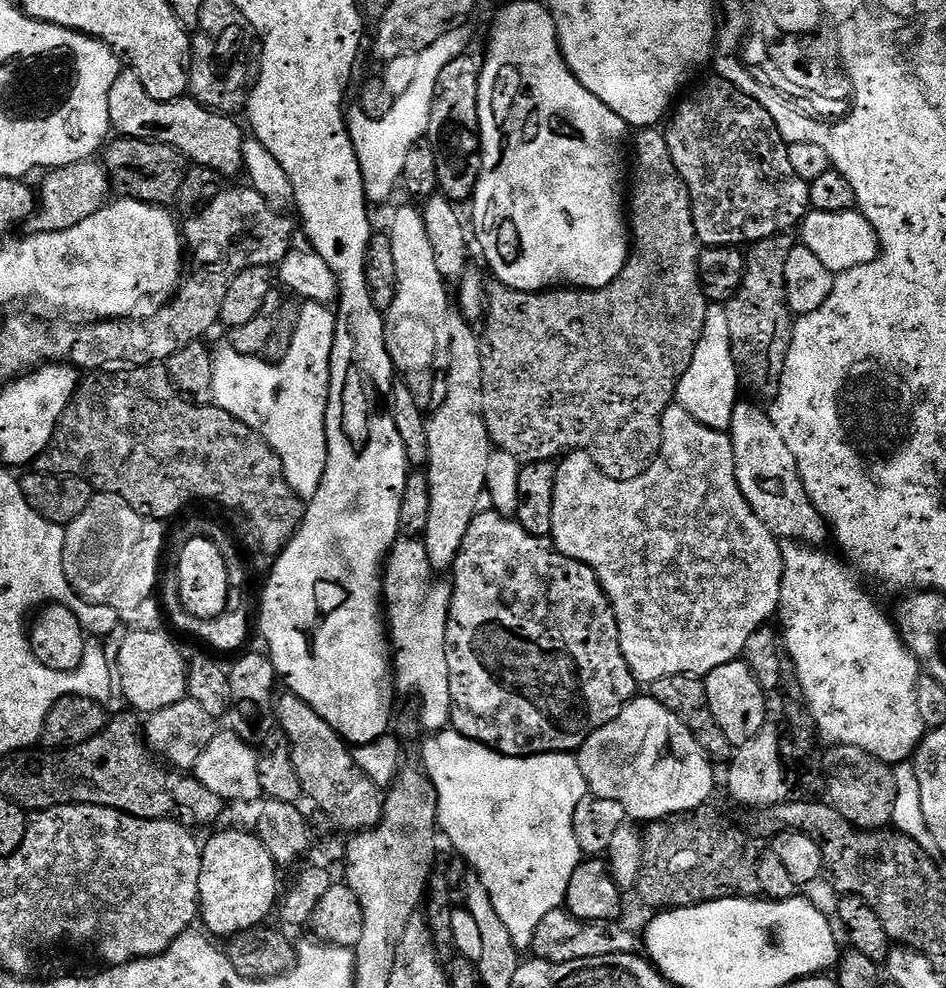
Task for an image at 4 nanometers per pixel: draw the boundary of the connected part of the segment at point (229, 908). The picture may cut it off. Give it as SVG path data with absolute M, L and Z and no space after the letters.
M251 831L214 833L208 841L203 841L200 854L198 916L202 924L204 920L203 927L213 937L223 938L261 927L271 912L273 915L278 904L276 875L278 869L270 854L266 854L266 846L262 846L262 842Z

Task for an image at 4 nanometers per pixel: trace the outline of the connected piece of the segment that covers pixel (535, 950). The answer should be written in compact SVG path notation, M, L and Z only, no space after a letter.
M563 907L550 910L538 928L534 930L531 955L538 960L549 960L555 964L578 962L582 958L602 958L606 954L639 953L642 940L628 928L623 928L620 920L579 920L571 916Z

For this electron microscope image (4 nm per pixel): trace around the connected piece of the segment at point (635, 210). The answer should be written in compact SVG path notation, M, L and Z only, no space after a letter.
M659 127L639 129L634 136L634 144L636 140L636 177L630 180L630 251L628 253L628 261L622 270L622 274L618 274L618 278L614 278L614 282L610 282L610 286L605 288L557 288L555 290L545 290L542 292L519 292L513 288L507 288L505 284L492 282L486 288L486 315L483 317L485 332L482 332L482 410L484 411L484 421L486 422L486 430L488 438L499 451L506 454L514 454L514 458L520 461L521 465L533 464L534 462L542 462L543 460L555 461L561 454L567 453L569 450L577 450L586 452L591 456L594 463L604 471L606 476L615 480L633 480L638 478L651 466L656 455L660 452L660 443L662 442L662 418L666 414L666 410L672 405L676 399L676 387L682 378L682 374L686 374L686 370L690 366L690 362L694 358L694 350L696 344L702 338L702 330L706 326L706 314L708 313L708 305L710 303L704 296L704 291L700 285L698 278L698 258L700 257L700 249L702 247L698 234L694 230L694 214L692 213L692 199L690 198L690 190L686 186L686 182L682 178L682 174L678 174L678 166L674 166L674 158L670 158L670 146L668 145L667 135Z

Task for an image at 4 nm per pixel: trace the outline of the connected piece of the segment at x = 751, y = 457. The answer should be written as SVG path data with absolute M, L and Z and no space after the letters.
M737 403L732 415L732 454L738 486L750 502L754 514L766 522L766 526L781 541L797 541L807 546L824 546L830 540L827 520L821 516L814 502L808 497L806 486L800 477L794 454L774 426L771 415L756 404Z

